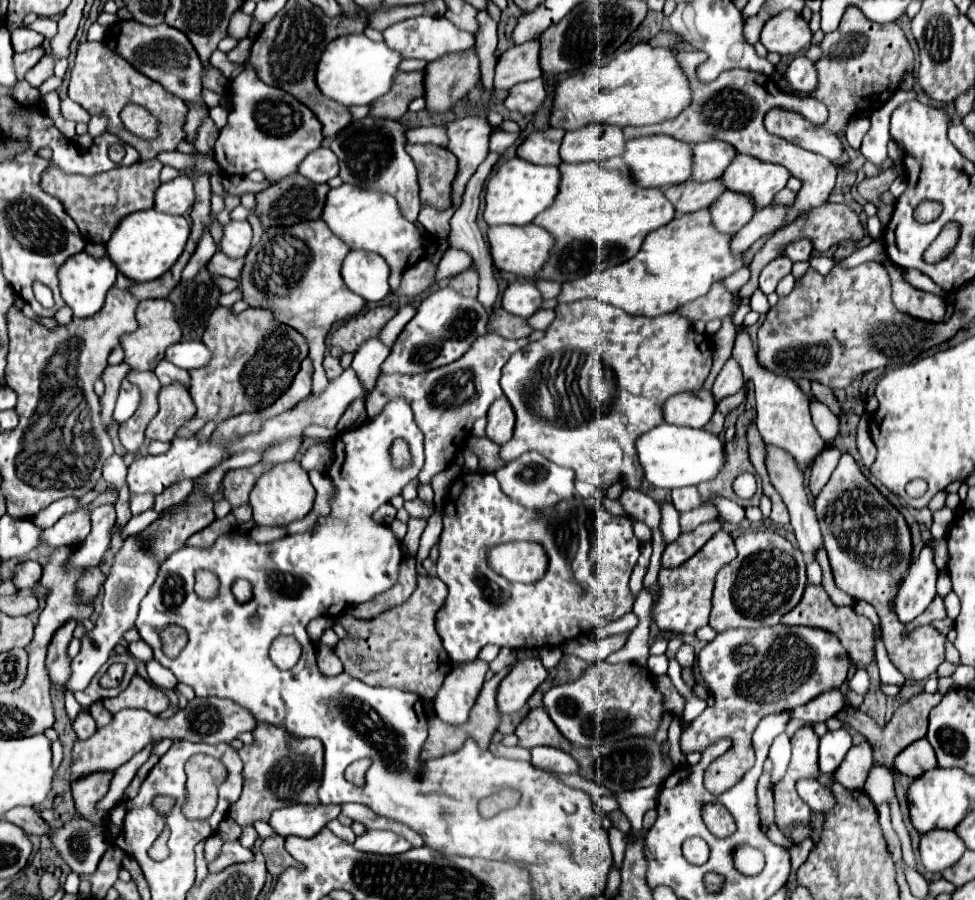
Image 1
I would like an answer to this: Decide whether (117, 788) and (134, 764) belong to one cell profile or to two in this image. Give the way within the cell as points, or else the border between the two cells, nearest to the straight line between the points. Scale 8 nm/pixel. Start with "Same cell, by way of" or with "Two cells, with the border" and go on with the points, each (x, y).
Same cell, by way of (126, 776)

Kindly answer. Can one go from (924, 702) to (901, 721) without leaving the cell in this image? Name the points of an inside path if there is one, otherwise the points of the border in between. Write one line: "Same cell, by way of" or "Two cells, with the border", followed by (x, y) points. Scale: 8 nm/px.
Same cell, by way of (915, 714)

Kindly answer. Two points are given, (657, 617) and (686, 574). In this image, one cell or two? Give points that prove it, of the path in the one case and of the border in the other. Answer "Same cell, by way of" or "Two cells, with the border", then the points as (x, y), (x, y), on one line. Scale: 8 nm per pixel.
Same cell, by way of (672, 597)

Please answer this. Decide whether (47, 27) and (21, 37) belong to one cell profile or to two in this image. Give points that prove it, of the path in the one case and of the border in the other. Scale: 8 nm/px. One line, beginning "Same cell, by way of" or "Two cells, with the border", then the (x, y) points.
Two cells, with the border (30, 27), (31, 29), (34, 29), (36, 32), (38, 32), (38, 34), (41, 34), (45, 39)

